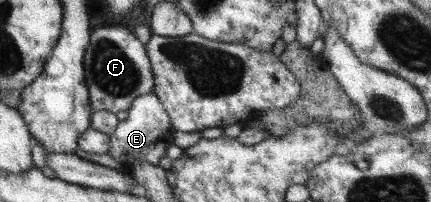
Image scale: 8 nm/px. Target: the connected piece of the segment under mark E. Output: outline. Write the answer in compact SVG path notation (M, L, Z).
M154 92L137 96L127 110L127 118L119 121L113 134L109 136L109 152L107 156L113 156L123 164L122 172L130 174L135 160L145 160L149 164L159 164L159 160L166 155L167 148L173 145L173 123L169 119L169 114L163 108L161 101Z

